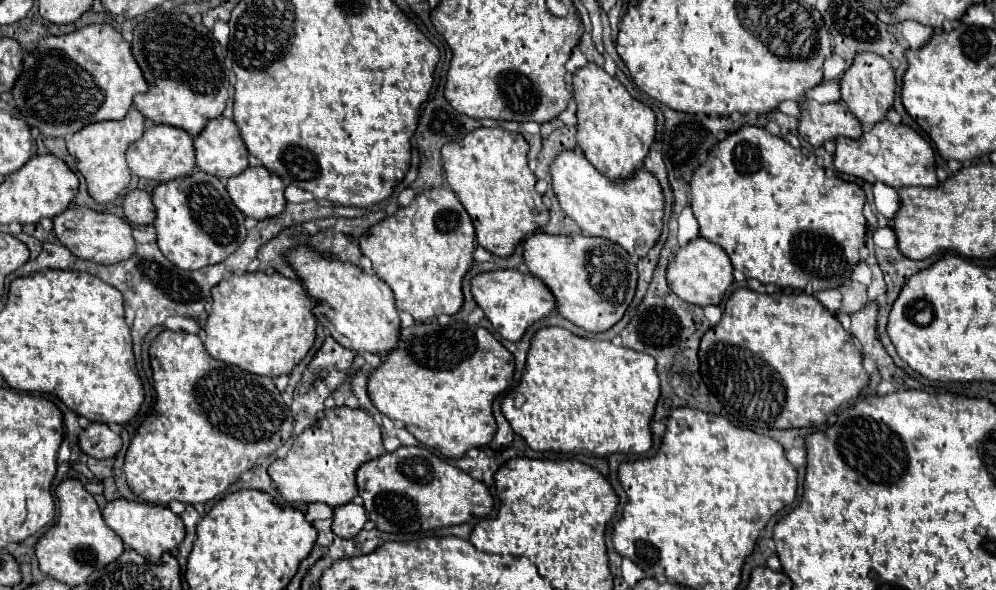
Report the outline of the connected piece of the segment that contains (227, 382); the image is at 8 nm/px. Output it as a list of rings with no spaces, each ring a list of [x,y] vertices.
[[[163,330],[151,344],[149,348],[149,354],[151,354],[151,368],[153,368],[153,380],[155,380],[155,392],[157,392],[157,404],[155,404],[155,414],[145,420],[139,430],[135,432],[133,440],[131,440],[131,446],[127,450],[127,456],[125,456],[125,466],[123,466],[123,472],[127,476],[127,484],[129,488],[145,502],[151,502],[151,504],[169,504],[173,500],[179,500],[183,504],[199,504],[199,502],[209,502],[213,498],[217,498],[219,494],[223,494],[233,482],[239,480],[239,476],[247,470],[253,468],[253,464],[257,462],[257,458],[261,456],[271,456],[277,448],[281,448],[289,438],[291,438],[291,432],[293,432],[293,412],[287,408],[287,404],[283,402],[281,398],[281,392],[277,390],[277,386],[273,384],[271,378],[261,378],[257,374],[249,374],[237,366],[229,366],[225,362],[219,362],[215,358],[211,358],[201,342],[201,338],[197,334],[189,334],[189,332],[173,332],[173,330]]]

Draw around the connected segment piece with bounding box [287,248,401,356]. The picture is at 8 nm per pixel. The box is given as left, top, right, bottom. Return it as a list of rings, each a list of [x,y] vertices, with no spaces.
[[[309,248],[291,250],[287,258],[301,276],[301,282],[307,286],[307,292],[319,302],[313,310],[317,320],[343,348],[349,348],[357,354],[373,352],[387,356],[397,346],[401,332],[399,312],[395,308],[391,288],[379,276],[367,274],[353,264],[341,264],[341,260],[313,256]]]

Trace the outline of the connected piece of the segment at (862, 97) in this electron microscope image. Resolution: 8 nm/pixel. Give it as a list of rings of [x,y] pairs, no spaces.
[[[863,52],[861,56],[855,56],[851,68],[841,78],[841,98],[847,104],[849,112],[863,124],[863,128],[871,128],[887,120],[887,112],[893,108],[895,90],[897,90],[895,70],[885,58],[871,52]]]

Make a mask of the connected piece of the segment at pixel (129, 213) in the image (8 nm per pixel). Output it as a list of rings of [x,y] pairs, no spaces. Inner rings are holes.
[[[145,190],[129,192],[123,200],[123,212],[133,226],[147,226],[147,224],[153,224],[155,220],[153,200]]]

